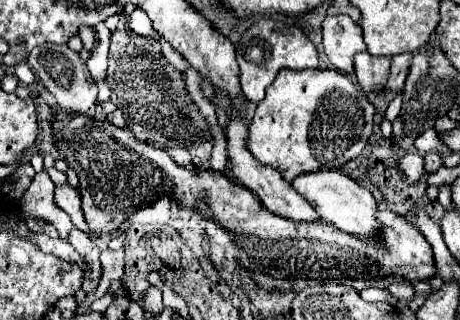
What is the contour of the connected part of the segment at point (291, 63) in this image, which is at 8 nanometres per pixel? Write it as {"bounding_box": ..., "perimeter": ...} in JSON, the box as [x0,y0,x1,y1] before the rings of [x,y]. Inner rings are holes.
{"bounding_box":[235,19,319,103],"perimeter":[[[261,19],[251,25],[241,41],[235,45],[237,61],[241,67],[241,89],[245,97],[259,103],[265,97],[265,89],[273,83],[279,69],[317,69],[319,55],[315,45],[305,37],[305,33],[295,25],[285,25],[273,19]]]}

